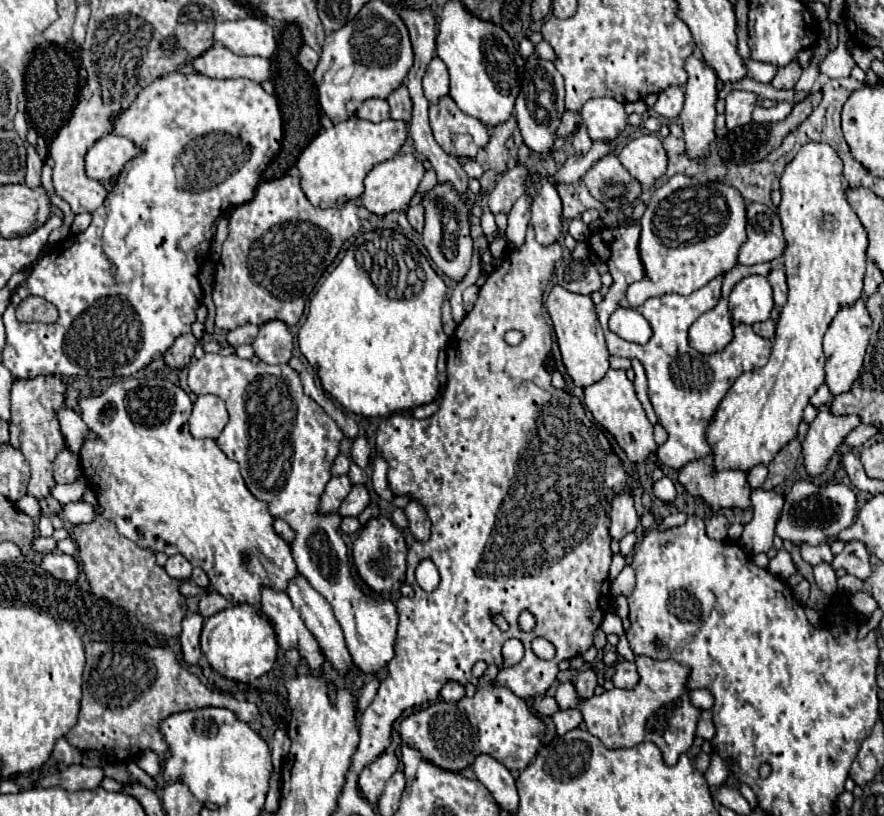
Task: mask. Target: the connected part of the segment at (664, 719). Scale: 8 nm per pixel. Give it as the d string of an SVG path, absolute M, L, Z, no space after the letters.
M636 656L636 666L640 682L632 690L612 688L602 696L584 700L575 698L576 690L567 681L558 685L554 698L560 709L578 708L588 732L598 736L608 748L630 748L640 742L652 742L660 748L664 764L674 766L680 754L690 750L700 716L700 710L694 708L686 696L686 678L690 670L674 660L652 660L648 656Z

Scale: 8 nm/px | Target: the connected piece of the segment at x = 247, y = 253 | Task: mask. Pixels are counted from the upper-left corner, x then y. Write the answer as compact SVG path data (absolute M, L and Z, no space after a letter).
M282 176L258 186L254 198L236 206L230 216L230 234L222 244L222 256L216 266L216 284L212 300L216 304L216 328L230 332L242 324L266 324L270 320L282 320L286 326L298 324L304 314L306 298L314 290L320 276L338 256L342 244L360 230L358 208L354 202L346 202L338 208L320 210L314 208L304 194L298 194L300 178Z

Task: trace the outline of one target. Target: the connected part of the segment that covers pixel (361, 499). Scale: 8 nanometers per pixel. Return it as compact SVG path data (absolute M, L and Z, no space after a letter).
M354 486L350 490L350 494L344 498L344 502L340 504L338 508L338 514L342 518L346 516L358 516L370 502L370 496L368 496L368 490L364 486Z

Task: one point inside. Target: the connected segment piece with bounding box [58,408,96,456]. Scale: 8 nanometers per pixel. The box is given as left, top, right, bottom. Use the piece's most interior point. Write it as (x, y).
(73, 428)

